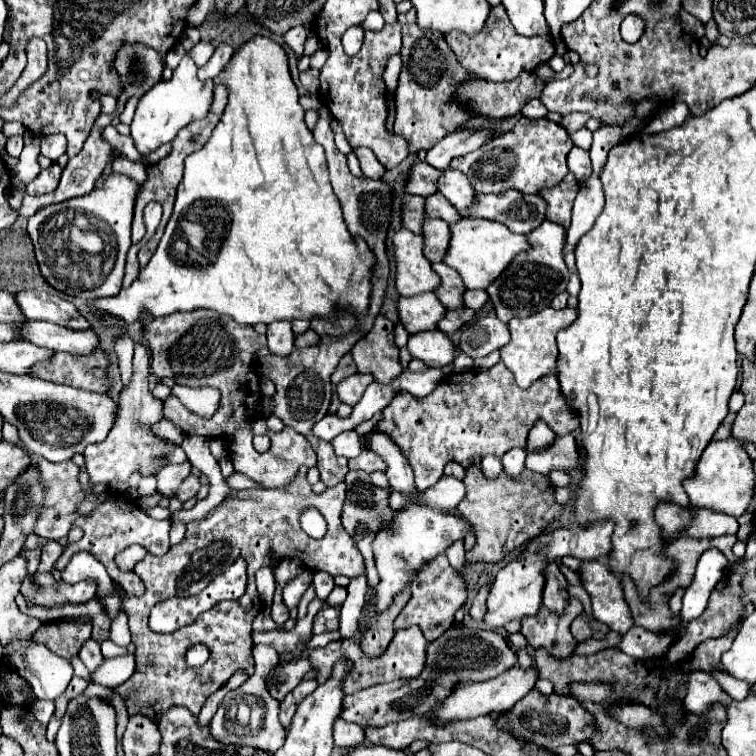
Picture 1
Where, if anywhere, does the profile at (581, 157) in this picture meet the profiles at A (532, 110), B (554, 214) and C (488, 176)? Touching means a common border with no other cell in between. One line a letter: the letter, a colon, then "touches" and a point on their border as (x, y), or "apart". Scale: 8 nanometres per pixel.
A: apart
B: touches (575, 178)
C: touches (566, 159)

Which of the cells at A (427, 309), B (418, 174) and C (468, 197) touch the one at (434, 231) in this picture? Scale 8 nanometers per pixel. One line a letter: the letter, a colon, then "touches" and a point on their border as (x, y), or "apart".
A: apart
B: apart
C: apart

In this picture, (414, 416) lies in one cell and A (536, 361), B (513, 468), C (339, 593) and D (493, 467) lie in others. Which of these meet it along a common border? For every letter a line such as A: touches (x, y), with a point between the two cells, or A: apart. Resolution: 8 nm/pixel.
A: touches (515, 378)
B: touches (511, 449)
C: apart
D: touches (491, 455)

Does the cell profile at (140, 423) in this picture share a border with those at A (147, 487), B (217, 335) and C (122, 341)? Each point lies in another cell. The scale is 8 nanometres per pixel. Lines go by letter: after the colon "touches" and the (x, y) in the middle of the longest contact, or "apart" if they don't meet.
A: touches (148, 475)
B: touches (150, 355)
C: touches (132, 366)

